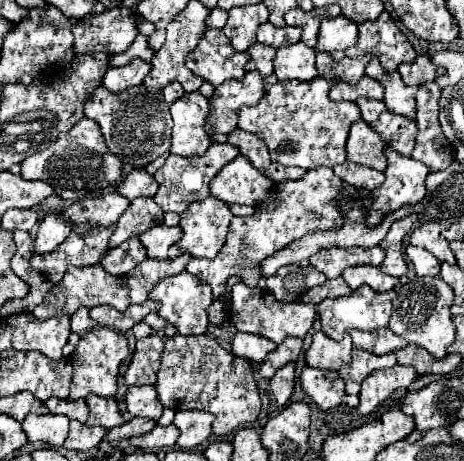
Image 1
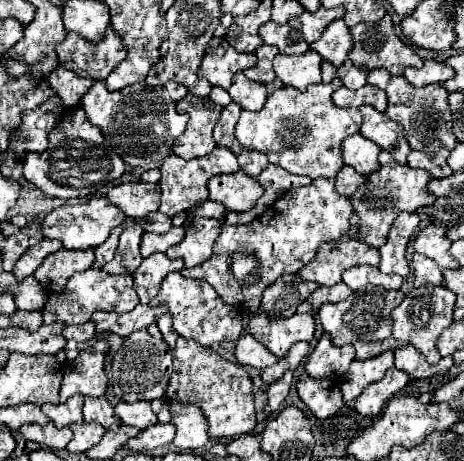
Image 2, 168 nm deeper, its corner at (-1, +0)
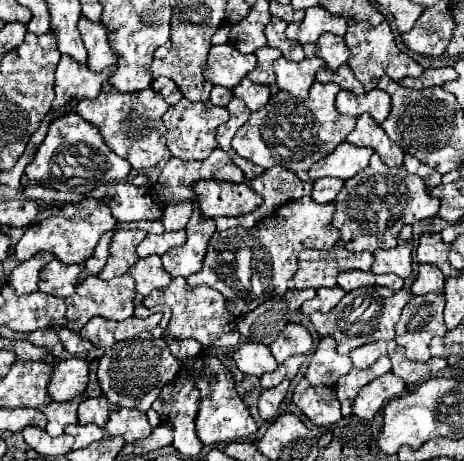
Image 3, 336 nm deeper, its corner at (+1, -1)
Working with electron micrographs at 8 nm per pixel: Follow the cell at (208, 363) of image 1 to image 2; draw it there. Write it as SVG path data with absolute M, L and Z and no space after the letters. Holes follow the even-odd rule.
M179 338L173 348L173 374L165 392L167 400L195 404L203 410L209 420L209 436L235 438L255 428L255 406L253 406L253 382L241 364L229 362L219 356L213 348L201 346L195 340Z

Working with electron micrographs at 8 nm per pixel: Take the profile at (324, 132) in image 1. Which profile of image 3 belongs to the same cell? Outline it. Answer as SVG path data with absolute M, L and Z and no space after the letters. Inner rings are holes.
M313 83L309 97L297 99L291 93L279 91L271 95L269 103L251 113L249 121L233 137L233 149L239 157L269 169L273 165L291 169L301 181L309 181L309 167L335 151L339 143L355 129L355 119L345 117L335 107L335 97L341 89L333 83Z

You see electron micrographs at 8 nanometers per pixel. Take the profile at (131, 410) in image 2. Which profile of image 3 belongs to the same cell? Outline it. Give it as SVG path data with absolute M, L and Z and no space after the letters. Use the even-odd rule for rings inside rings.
M119 409L113 411L109 423L105 425L109 437L123 437L127 443L141 441L149 437L151 425L145 413L137 413L135 409Z

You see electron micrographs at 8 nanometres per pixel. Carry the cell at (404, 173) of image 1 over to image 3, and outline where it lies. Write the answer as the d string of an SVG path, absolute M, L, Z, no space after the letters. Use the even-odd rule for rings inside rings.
M375 153L367 169L347 179L343 189L335 199L333 227L339 231L339 241L349 251L377 251L393 249L399 239L403 225L435 217L439 211L439 201L429 195L421 177L413 177L405 167L387 167Z

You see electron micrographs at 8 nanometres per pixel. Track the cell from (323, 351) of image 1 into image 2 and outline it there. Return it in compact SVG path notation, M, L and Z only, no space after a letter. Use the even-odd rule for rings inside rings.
M327 334L321 336L313 352L309 354L305 362L305 370L309 376L315 378L331 378L337 380L347 372L351 360L355 358L355 350L351 344L347 346L335 346Z

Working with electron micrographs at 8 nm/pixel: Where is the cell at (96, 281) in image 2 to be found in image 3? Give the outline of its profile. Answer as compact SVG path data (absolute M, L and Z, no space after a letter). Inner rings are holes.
M121 275L111 281L103 281L99 277L87 277L83 283L75 287L75 293L65 299L69 329L79 331L91 317L97 317L97 315L113 321L123 321L133 315L133 307L135 307L133 297L135 297L135 281L129 275Z

